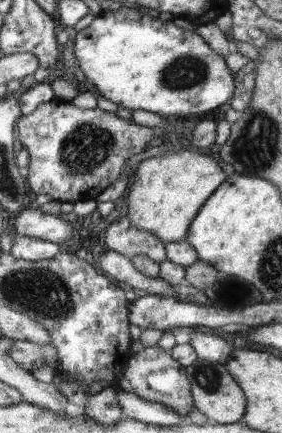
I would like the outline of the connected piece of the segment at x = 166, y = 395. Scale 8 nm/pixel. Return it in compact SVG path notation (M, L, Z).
M155 345L141 349L129 359L128 367L119 378L117 387L133 393L145 401L167 406L177 412L179 416L188 416L195 404L191 383L187 368L172 355L172 352Z

